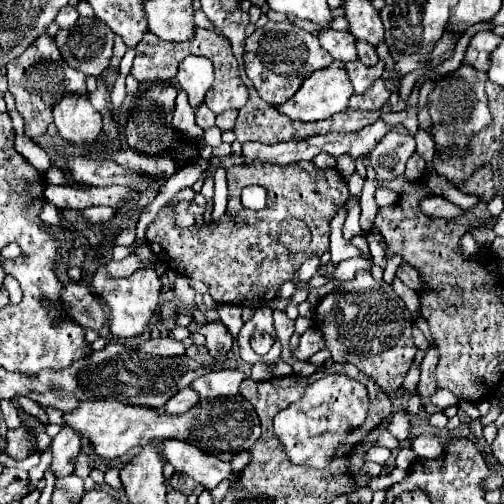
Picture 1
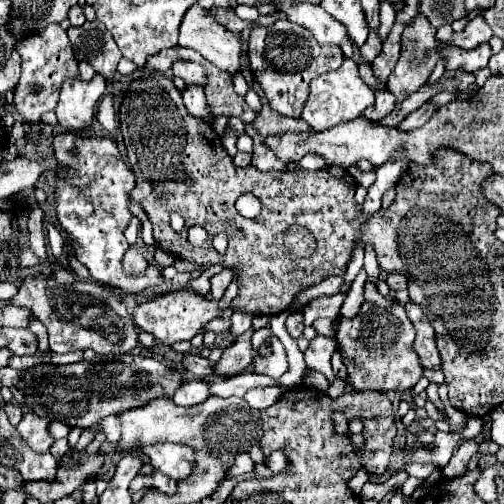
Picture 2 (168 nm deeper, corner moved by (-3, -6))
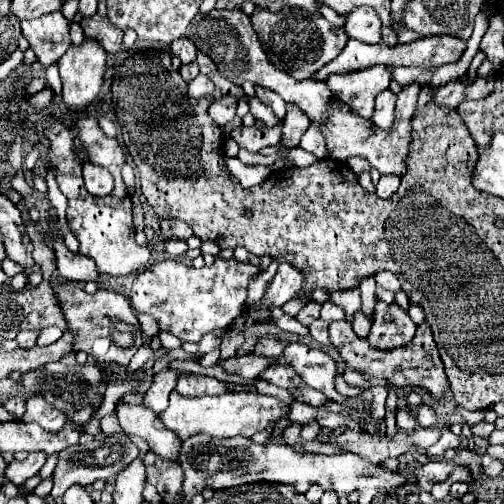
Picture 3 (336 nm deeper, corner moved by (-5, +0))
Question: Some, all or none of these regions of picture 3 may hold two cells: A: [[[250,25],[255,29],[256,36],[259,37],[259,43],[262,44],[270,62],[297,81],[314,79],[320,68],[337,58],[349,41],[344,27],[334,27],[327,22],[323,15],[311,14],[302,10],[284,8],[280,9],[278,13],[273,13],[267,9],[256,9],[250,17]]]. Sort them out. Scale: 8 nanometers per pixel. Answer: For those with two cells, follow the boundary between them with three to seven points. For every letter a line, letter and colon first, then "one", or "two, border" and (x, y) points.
A: one

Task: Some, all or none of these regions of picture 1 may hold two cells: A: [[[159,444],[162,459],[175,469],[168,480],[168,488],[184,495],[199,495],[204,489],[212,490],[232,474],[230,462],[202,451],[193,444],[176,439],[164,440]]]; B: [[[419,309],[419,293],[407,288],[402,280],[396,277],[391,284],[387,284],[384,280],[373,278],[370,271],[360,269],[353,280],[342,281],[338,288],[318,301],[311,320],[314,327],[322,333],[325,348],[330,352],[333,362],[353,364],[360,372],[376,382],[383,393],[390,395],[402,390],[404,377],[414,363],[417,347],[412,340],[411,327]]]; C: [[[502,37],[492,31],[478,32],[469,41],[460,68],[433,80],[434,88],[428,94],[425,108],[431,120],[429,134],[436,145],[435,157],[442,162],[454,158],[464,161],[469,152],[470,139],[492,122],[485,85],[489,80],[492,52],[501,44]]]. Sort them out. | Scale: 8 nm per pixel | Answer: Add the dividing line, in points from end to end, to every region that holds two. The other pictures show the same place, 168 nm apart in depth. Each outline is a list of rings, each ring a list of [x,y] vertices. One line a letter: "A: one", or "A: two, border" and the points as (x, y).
A: two, border (175, 472), (178, 471), (189, 475), (204, 488)
B: two, border (391, 284), (393, 291), (414, 317)
C: two, border (463, 63), (466, 62), (487, 73)

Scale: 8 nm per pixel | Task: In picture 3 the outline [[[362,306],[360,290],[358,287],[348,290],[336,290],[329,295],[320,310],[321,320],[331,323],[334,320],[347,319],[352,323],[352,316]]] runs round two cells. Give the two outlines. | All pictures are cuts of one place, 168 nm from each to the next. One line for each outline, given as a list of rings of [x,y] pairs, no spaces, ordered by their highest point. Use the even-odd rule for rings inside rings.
[[[358,287],[348,288],[348,290],[336,290],[329,295],[328,301],[334,302],[345,311],[345,317],[352,323],[352,316],[361,309],[362,302]]]
[[[326,301],[322,305],[320,310],[321,320],[325,320],[327,323],[331,323],[334,320],[343,320],[346,319],[345,311],[337,306],[334,302]]]

